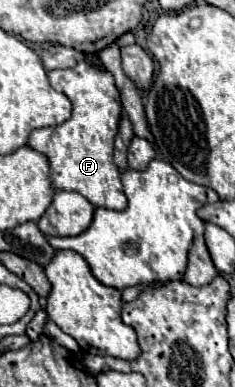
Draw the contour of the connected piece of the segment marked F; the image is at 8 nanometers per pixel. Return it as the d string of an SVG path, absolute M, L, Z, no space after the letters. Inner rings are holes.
M80 61L72 69L48 71L48 81L56 91L62 91L72 101L72 117L58 127L46 127L30 133L28 145L50 161L50 183L60 191L76 191L84 195L94 207L126 209L126 195L120 183L120 171L114 163L114 137L122 117L122 103L114 77L92 65Z

